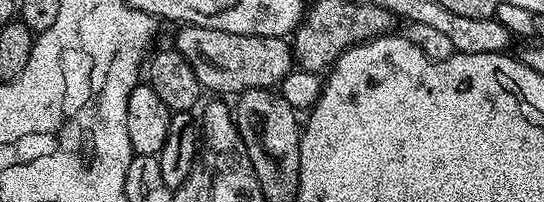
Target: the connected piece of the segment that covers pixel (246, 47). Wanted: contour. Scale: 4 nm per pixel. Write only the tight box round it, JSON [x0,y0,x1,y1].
[174,24,294,98]

